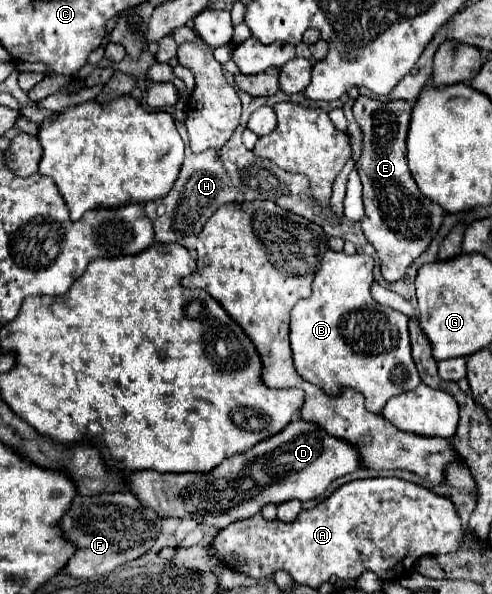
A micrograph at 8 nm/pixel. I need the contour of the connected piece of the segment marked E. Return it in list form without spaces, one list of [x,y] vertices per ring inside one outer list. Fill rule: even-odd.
[[[360,95],[354,101],[354,115],[364,131],[364,151],[356,167],[364,185],[366,211],[360,225],[378,253],[382,277],[386,281],[398,281],[404,277],[406,269],[430,247],[444,219],[444,209],[420,193],[406,163],[410,113],[412,107],[408,101],[382,103],[368,99],[366,95]]]

